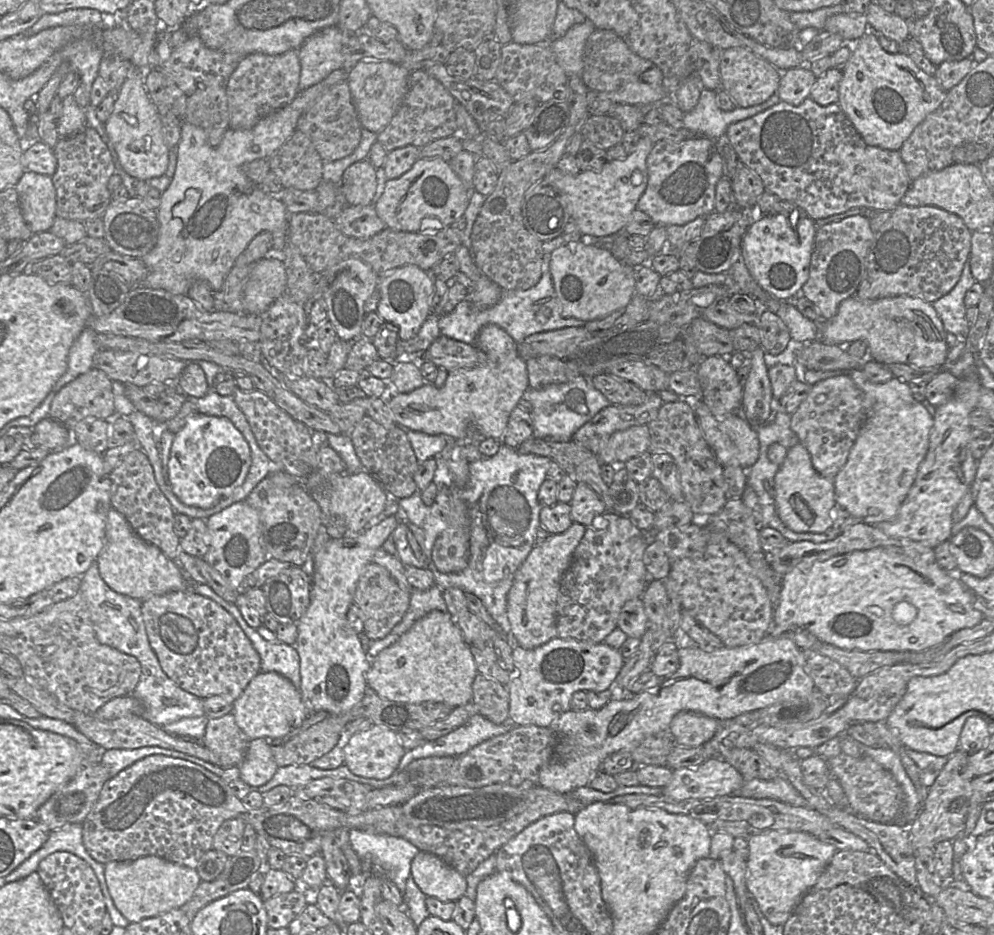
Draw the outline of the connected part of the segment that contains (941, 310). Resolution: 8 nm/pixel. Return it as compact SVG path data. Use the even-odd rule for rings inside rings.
M968 259L954 288L932 303L945 331L954 334L958 339L966 339L970 330L966 319L967 307L964 304L964 297L975 282Z

